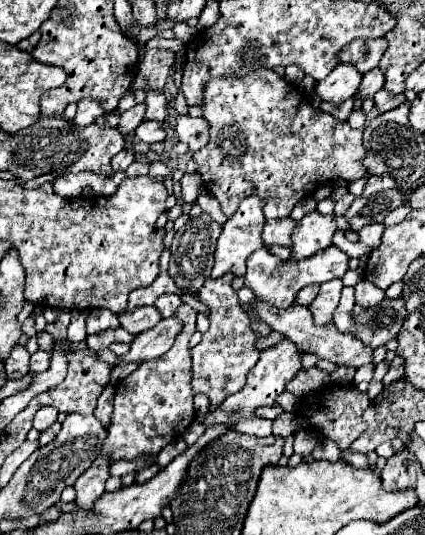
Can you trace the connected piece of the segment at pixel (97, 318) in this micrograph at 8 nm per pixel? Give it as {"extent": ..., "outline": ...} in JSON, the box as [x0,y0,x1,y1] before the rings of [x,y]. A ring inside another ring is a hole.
{"extent":[87,309,119,333],"outline":[[[91,309],[89,317],[87,317],[87,333],[99,333],[105,329],[115,329],[119,327],[119,319],[115,317],[115,313],[111,313],[109,309]]]}

